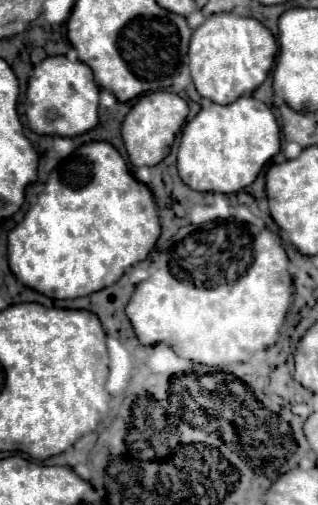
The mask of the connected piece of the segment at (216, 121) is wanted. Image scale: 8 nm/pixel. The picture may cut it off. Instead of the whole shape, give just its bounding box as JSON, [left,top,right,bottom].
[178,96,280,194]

